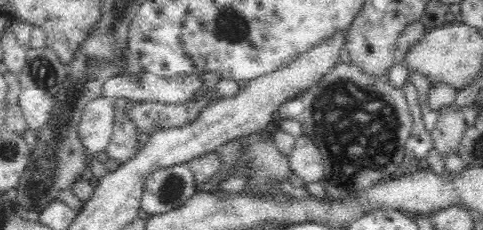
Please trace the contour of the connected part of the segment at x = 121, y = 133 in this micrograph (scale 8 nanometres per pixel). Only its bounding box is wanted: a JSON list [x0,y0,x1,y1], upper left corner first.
[105,104,139,165]

